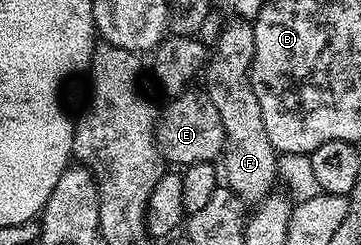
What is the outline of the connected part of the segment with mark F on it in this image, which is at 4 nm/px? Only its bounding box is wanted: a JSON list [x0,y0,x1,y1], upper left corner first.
[203,19,279,207]

